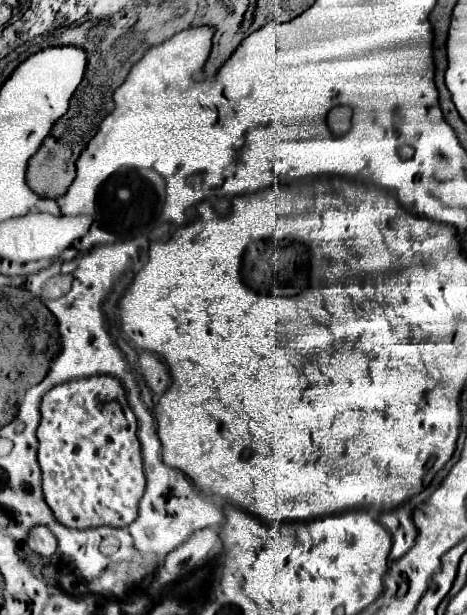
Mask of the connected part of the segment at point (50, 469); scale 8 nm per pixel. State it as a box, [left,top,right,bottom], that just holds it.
[38,376,144,528]

